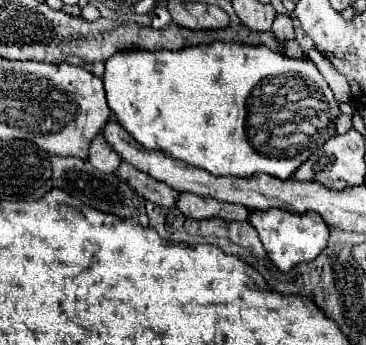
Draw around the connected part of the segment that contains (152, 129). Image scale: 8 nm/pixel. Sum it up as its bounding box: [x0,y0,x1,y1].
[103,41,341,179]

